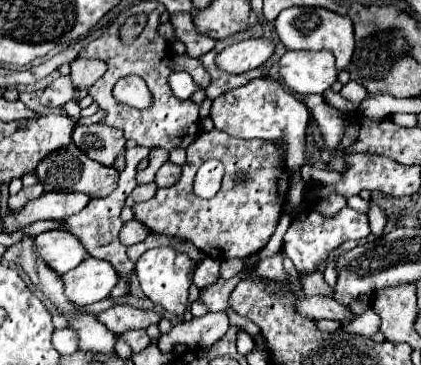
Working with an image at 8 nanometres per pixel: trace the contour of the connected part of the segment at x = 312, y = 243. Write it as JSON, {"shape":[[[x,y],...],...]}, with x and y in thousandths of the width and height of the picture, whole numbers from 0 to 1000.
{"shape":[[[817,567],[812,578],[803,578],[793,595],[774,595],[774,589],[755,589],[751,573],[741,578],[722,578],[713,584],[694,616],[684,622],[679,644],[675,644],[675,693],[679,704],[694,710],[703,742],[713,753],[736,753],[746,742],[755,742],[755,732],[770,721],[770,710],[779,704],[784,688],[793,688],[808,666],[827,660],[827,655],[860,655],[879,644],[879,616],[874,616],[874,595],[860,589],[855,578],[841,578],[831,567]]]}

